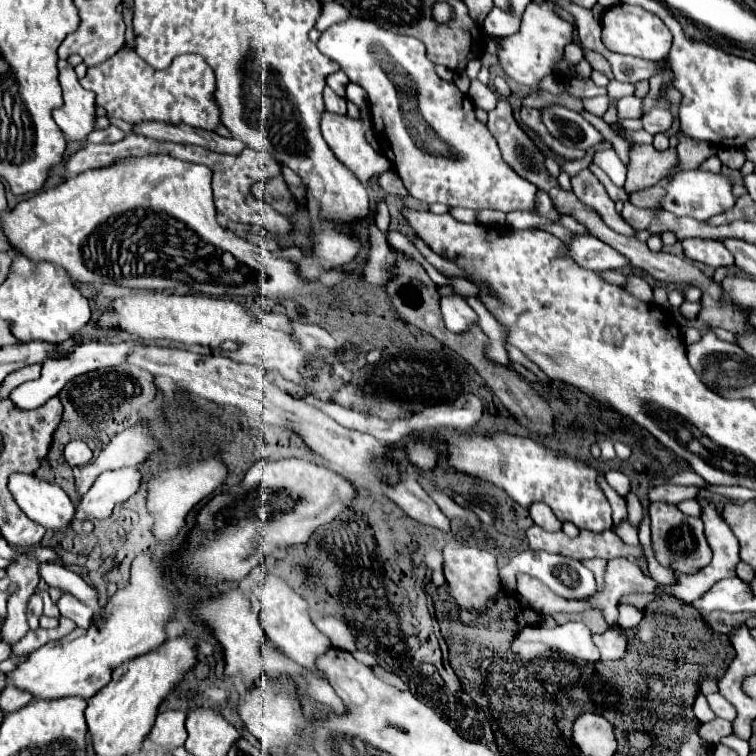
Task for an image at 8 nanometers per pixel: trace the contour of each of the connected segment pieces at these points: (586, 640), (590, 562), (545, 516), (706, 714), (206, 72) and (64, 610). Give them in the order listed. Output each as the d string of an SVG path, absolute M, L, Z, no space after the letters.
M580 621L558 625L555 629L526 627L516 637L522 641L538 641L547 643L568 656L599 661L599 651L591 641L591 631Z
M585 559L585 561L581 561L587 569L591 569L593 571L593 575L595 575L595 579L597 579L597 587L603 587L603 569L605 569L605 563L603 563L603 559Z
M535 503L529 507L529 513L533 517L533 521L543 527L545 531L561 531L561 521L553 515L553 511L545 505L545 503Z
M703 694L697 696L693 705L693 711L702 724L707 723L716 717Z
M133 49L119 51L109 61L89 67L80 83L97 95L97 105L107 109L107 117L117 117L133 125L141 121L163 121L209 131L219 125L219 109L211 99L215 77L205 59L195 53L175 57L169 69L155 71Z
M65 593L65 595L59 599L57 607L59 607L61 615L69 617L71 621L75 621L77 627L87 629L87 627L91 625L91 619L93 619L93 613L95 613L95 611L91 611L91 607L87 607L87 605L81 603L79 599L75 599L73 595Z

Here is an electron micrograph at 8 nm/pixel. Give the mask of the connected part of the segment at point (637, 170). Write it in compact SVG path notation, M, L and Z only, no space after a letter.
M629 141L629 193L655 185L677 163L673 149L657 151L653 145Z

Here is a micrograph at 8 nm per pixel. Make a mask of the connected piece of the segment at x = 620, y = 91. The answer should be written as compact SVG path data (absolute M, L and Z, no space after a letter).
M611 81L609 85L607 85L607 89L609 89L609 97L625 97L629 95L633 95L635 92L635 86L631 83L621 83L621 81Z

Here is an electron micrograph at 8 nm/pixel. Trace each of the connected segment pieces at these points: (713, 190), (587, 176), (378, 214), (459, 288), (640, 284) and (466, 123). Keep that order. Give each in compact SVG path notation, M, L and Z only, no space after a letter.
M693 169L693 171L681 171L671 179L671 183L667 185L667 195L665 195L661 207L665 211L675 213L677 217L687 215L697 221L707 221L713 215L725 213L735 203L737 203L737 197L733 195L733 181L727 175Z
M583 169L579 175L575 175L571 179L571 185L573 185L573 193L577 195L577 199L585 205L591 205L591 209L595 209L601 215L601 219L607 223L607 227L611 227L613 231L627 235L627 237L637 235L637 231L631 225L627 225L627 221L617 213L615 203L605 193L605 187L597 181L597 177L593 173Z
M379 199L377 205L375 205L375 225L381 231L387 231L389 229L389 209L387 209L387 205L385 205L383 199Z
M449 277L449 280L453 289L461 295L477 297L479 294L479 288L474 283L467 281L466 279Z
M627 275L627 283L623 285L623 289L633 293L633 297L637 297L641 301L653 301L653 291L647 285L647 281L635 281L635 279L629 279L629 275Z
M349 17L347 21L329 27L317 41L317 47L323 55L339 63L349 81L367 91L375 137L383 147L381 151L393 163L395 173L415 199L427 205L445 203L449 207L469 207L477 211L499 209L511 213L533 209L537 187L505 165L497 141L489 129L477 121L473 111L475 105L455 87L453 81L445 81L435 73L433 63L425 55L425 45L419 39L397 35L371 21Z

